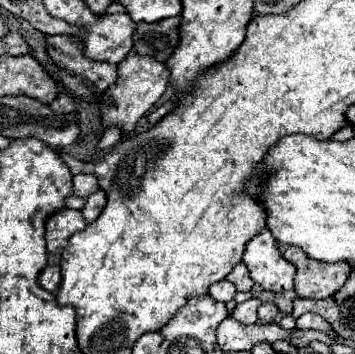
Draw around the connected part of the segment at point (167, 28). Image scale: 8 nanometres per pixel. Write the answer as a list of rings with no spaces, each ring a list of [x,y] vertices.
[[[180,16],[172,20],[160,20],[160,24],[140,22],[132,36],[132,50],[140,56],[152,56],[158,62],[166,62],[178,44]]]

